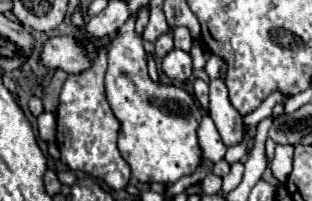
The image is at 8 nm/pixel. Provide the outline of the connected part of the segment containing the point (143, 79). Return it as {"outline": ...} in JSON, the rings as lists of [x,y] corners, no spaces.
{"outline":[[[133,17],[115,33],[107,51],[107,61],[107,101],[121,121],[119,151],[129,163],[133,177],[141,183],[173,185],[183,175],[193,173],[197,163],[201,163],[201,149],[197,143],[197,127],[201,121],[199,107],[185,89],[151,81],[143,39],[135,33]]]}

